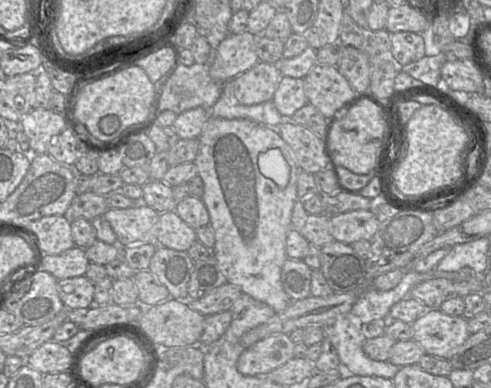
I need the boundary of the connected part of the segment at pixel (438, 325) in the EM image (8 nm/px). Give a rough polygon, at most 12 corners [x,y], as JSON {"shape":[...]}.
{"shape":[[427,309],[412,327],[426,354],[450,356],[470,336],[466,318]]}

